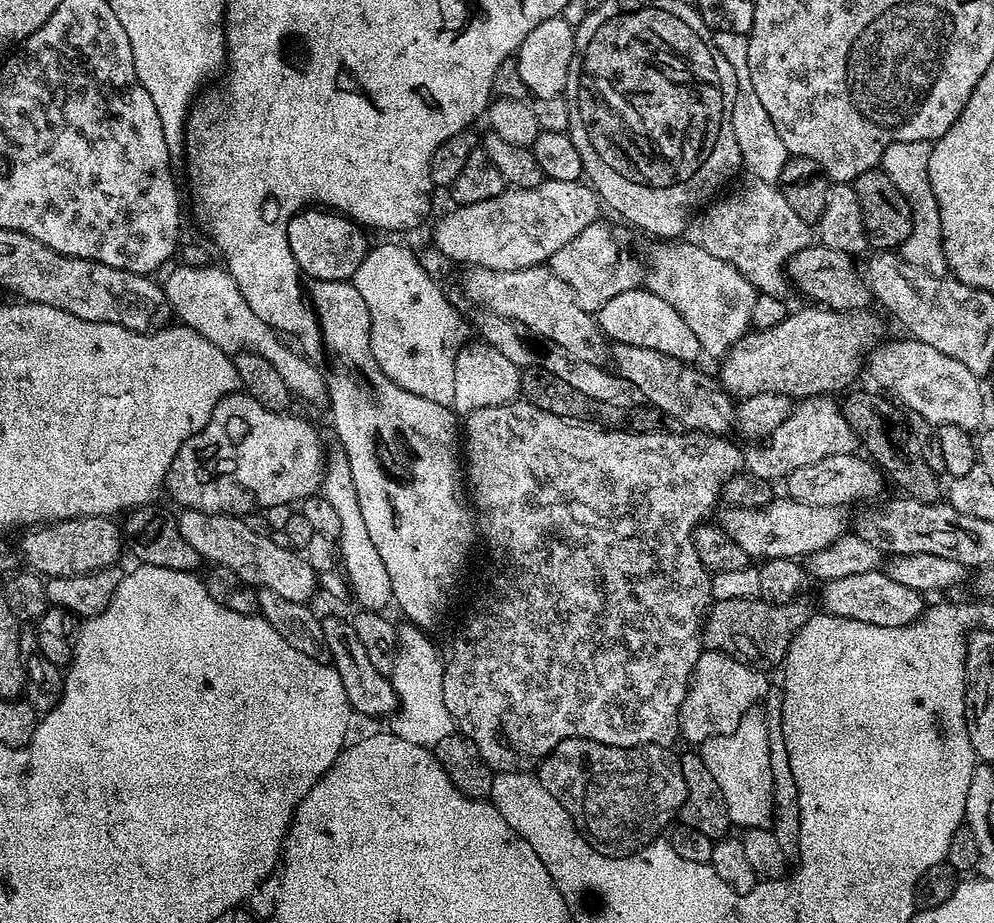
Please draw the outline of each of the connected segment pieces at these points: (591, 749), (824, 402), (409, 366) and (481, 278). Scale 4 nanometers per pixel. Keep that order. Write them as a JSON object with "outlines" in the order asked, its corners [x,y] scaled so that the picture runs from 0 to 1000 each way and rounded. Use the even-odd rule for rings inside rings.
{"outlines":[[[[578,797],[557,808],[553,818],[543,824],[541,840],[545,852],[549,852],[549,856],[553,856],[553,860],[561,865],[570,885],[575,886],[575,893],[597,919],[610,927],[636,926],[641,920],[655,913],[667,902],[664,900],[668,896],[671,898],[681,887],[686,869],[690,865],[690,843],[686,843],[686,830],[681,816],[676,814],[675,809],[667,806],[627,810],[610,808],[594,800]]],[[[836,428],[815,429],[806,432],[797,447],[768,479],[761,479],[757,486],[748,490],[748,507],[768,520],[788,521],[806,505],[815,505],[835,496],[839,492],[857,492],[862,489],[861,468],[849,451],[848,441],[841,438]]],[[[394,262],[377,265],[371,270],[364,287],[360,288],[354,307],[358,316],[364,319],[372,337],[373,379],[381,399],[404,421],[441,439],[454,441],[457,433],[457,392],[472,367],[471,353],[439,308],[438,300],[423,286],[420,274]]],[[[542,286],[533,288],[529,293],[493,293],[471,288],[466,291],[466,295],[467,300],[464,301],[463,308],[467,311],[467,321],[471,325],[476,325],[483,336],[496,338],[505,345],[520,347],[525,349],[525,353],[533,353],[537,362],[545,362],[545,366],[553,366],[553,371],[561,371],[564,375],[569,375],[569,379],[586,388],[586,392],[602,394],[609,389],[610,364],[600,350],[599,341],[581,332],[577,314],[573,314],[573,310],[569,310],[569,306],[565,306],[565,301],[561,301],[561,297],[557,297],[554,289]]]]}

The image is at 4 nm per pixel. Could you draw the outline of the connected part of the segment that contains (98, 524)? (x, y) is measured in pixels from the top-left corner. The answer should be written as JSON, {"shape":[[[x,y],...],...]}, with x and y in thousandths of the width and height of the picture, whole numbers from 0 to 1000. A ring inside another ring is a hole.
{"shape":[[[69,559],[56,561],[19,577],[19,599],[23,610],[41,625],[91,622],[114,614],[123,598],[123,576],[116,562],[108,559]]]}

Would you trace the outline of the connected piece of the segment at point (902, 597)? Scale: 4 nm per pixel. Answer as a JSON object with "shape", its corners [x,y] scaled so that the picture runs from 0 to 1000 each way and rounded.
{"shape":[[[882,618],[871,622],[855,622],[855,626],[839,626],[828,634],[825,654],[834,667],[859,670],[863,674],[875,674],[879,678],[911,678],[926,671],[932,658],[931,647],[907,631],[899,631],[892,619]]]}

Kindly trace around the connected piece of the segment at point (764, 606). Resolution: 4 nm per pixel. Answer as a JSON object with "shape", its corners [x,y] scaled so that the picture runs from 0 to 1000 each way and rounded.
{"shape":[[[768,648],[722,650],[713,658],[708,668],[706,698],[711,705],[736,711],[756,724],[774,726],[780,719],[781,723],[788,720],[789,710],[797,699],[797,692],[818,663],[819,659],[808,648],[790,654],[777,654]]]}

